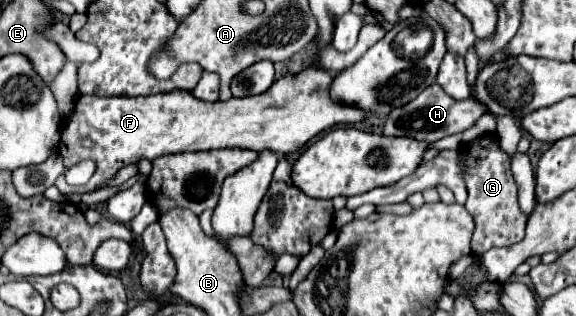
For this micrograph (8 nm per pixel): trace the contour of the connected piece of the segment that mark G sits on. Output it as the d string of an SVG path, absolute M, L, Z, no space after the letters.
M481 134L471 142L463 142L459 148L459 162L463 164L465 172L463 172L463 180L467 184L467 202L465 208L467 212L473 216L475 220L475 232L473 232L473 242L471 242L471 252L475 256L481 256L481 252L487 252L489 248L495 246L513 246L517 242L523 240L525 236L525 224L527 224L527 214L519 208L519 200L517 200L517 182L513 178L511 172L511 158L509 154L505 154L499 146L499 138L497 134Z

